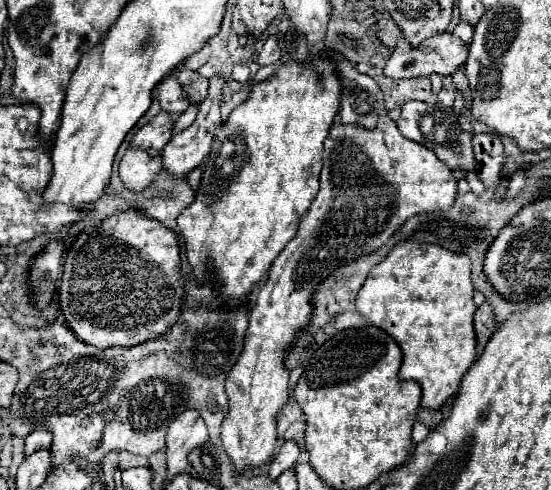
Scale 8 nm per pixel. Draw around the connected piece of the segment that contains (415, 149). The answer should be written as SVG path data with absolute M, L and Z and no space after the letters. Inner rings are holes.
M382 115L378 127L368 131L364 127L334 125L324 141L324 165L320 173L320 191L316 193L310 209L302 217L296 237L274 259L266 283L260 287L250 311L250 327L244 339L244 351L238 363L232 367L226 379L226 393L230 399L228 417L222 423L222 445L238 471L248 467L262 467L270 461L276 447L276 413L288 401L288 371L282 365L286 347L300 329L310 323L312 295L316 285L328 277L338 265L352 261L358 255L376 251L384 245L392 233L410 217L434 209L448 209L458 197L458 179L454 173L438 161L434 151L406 139L396 123Z

